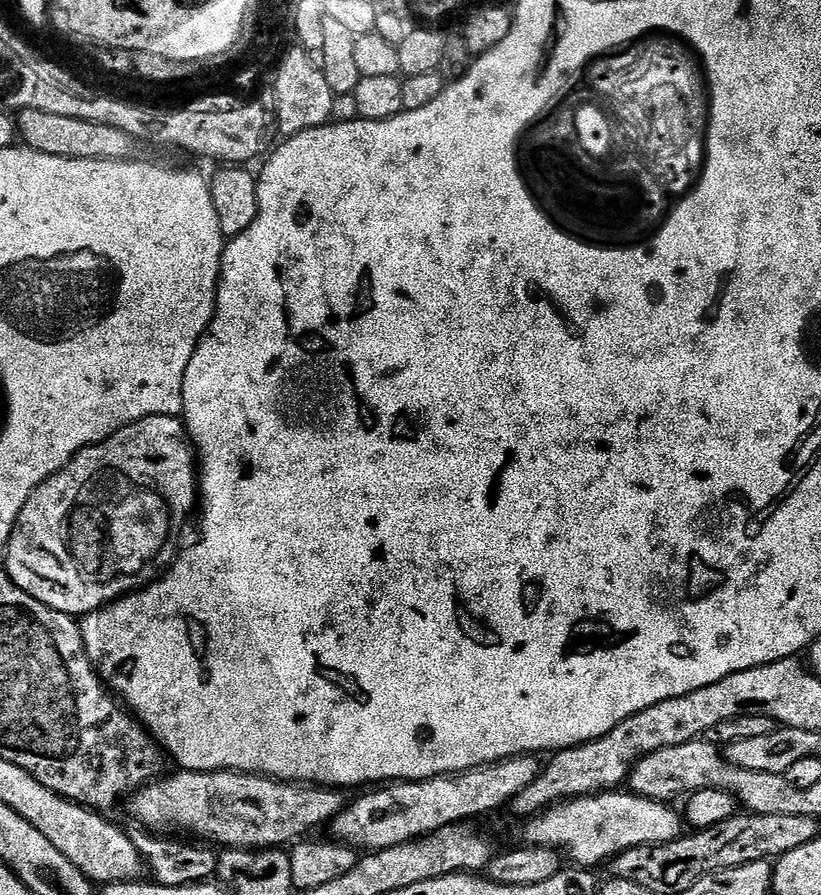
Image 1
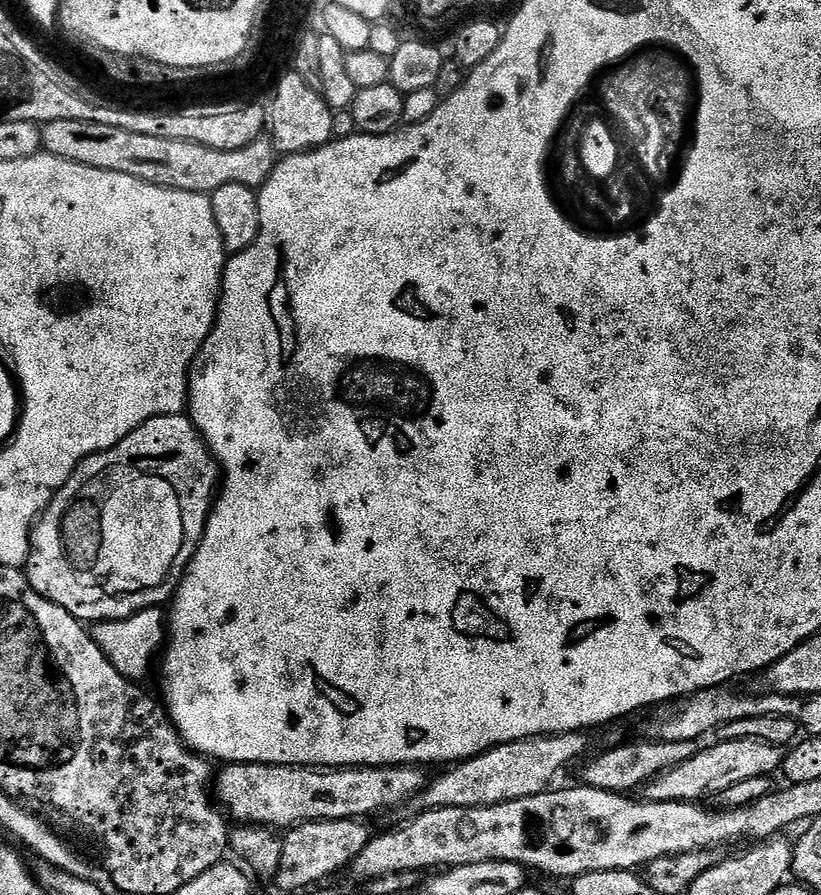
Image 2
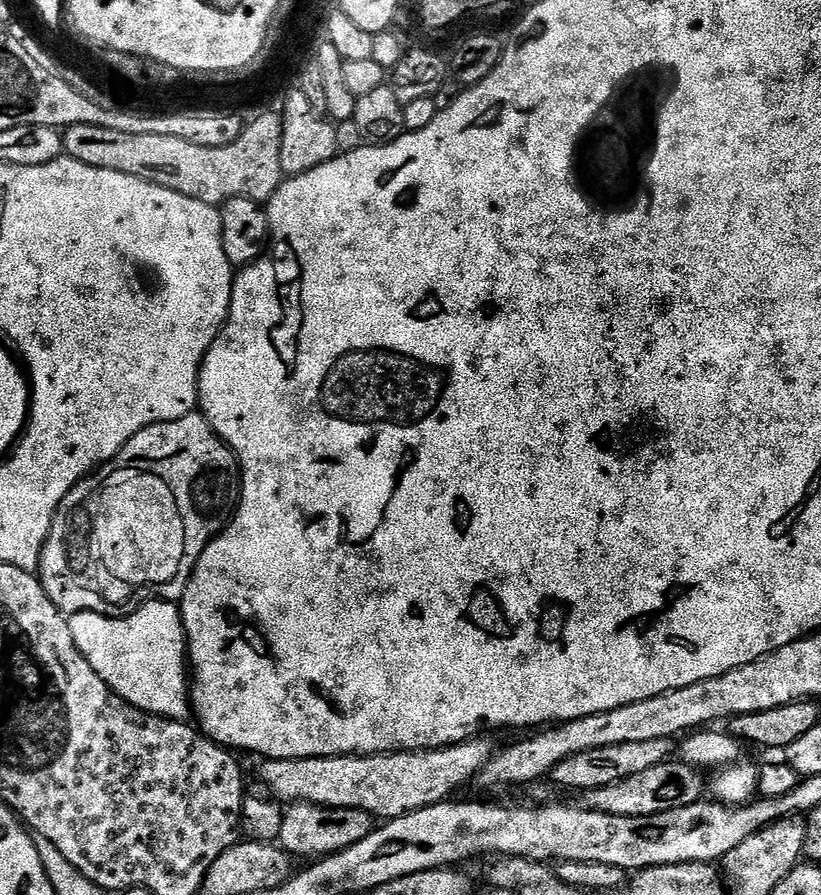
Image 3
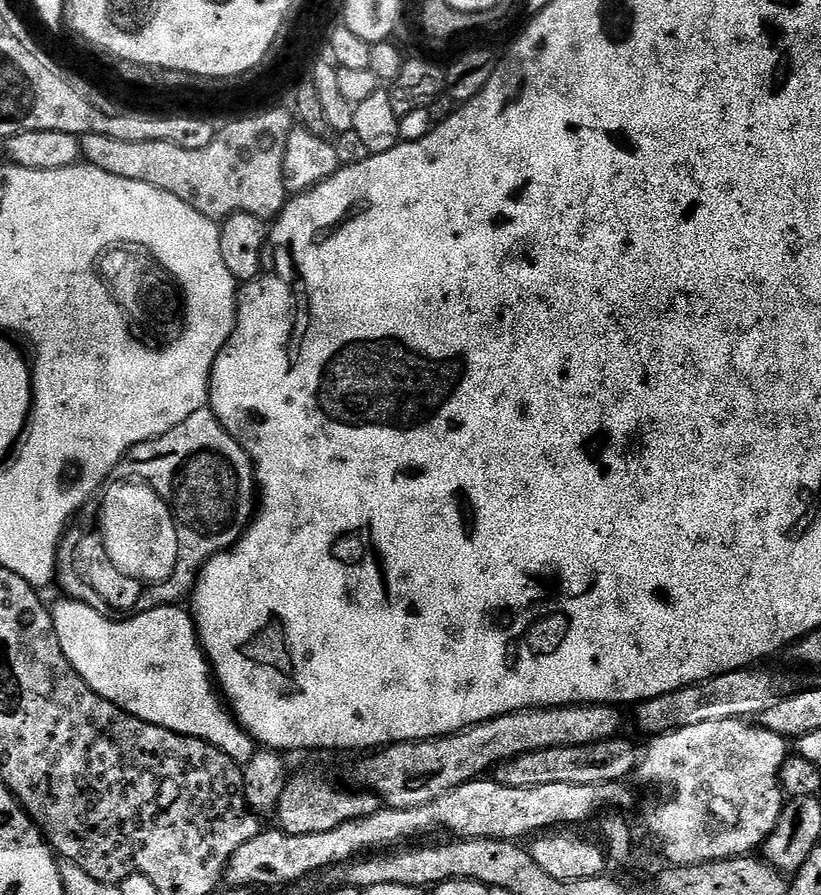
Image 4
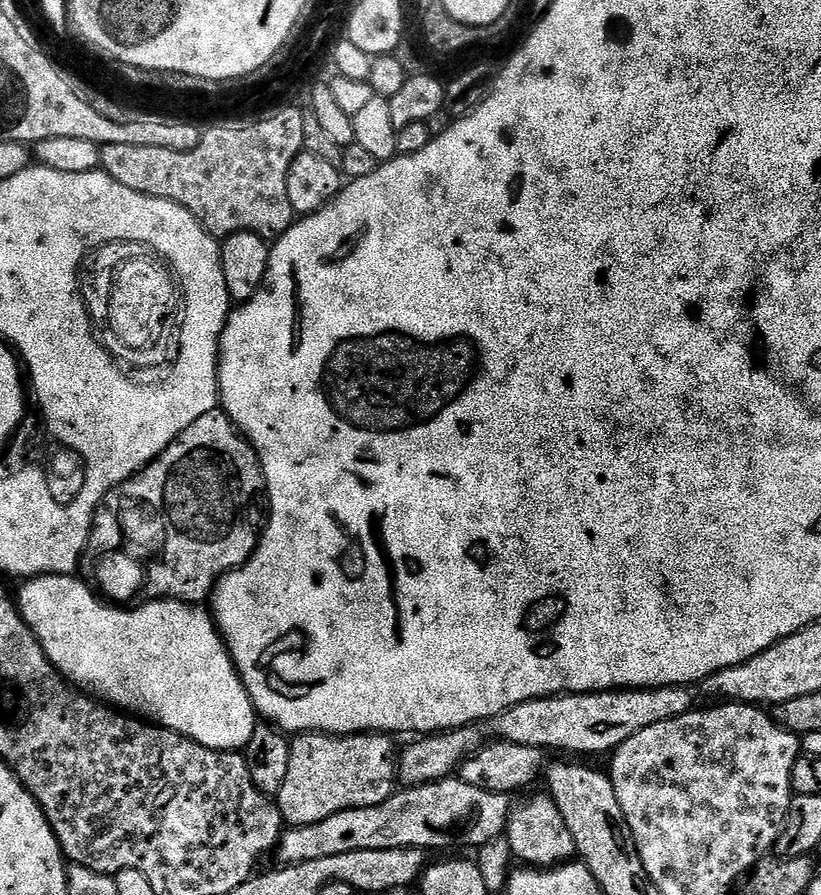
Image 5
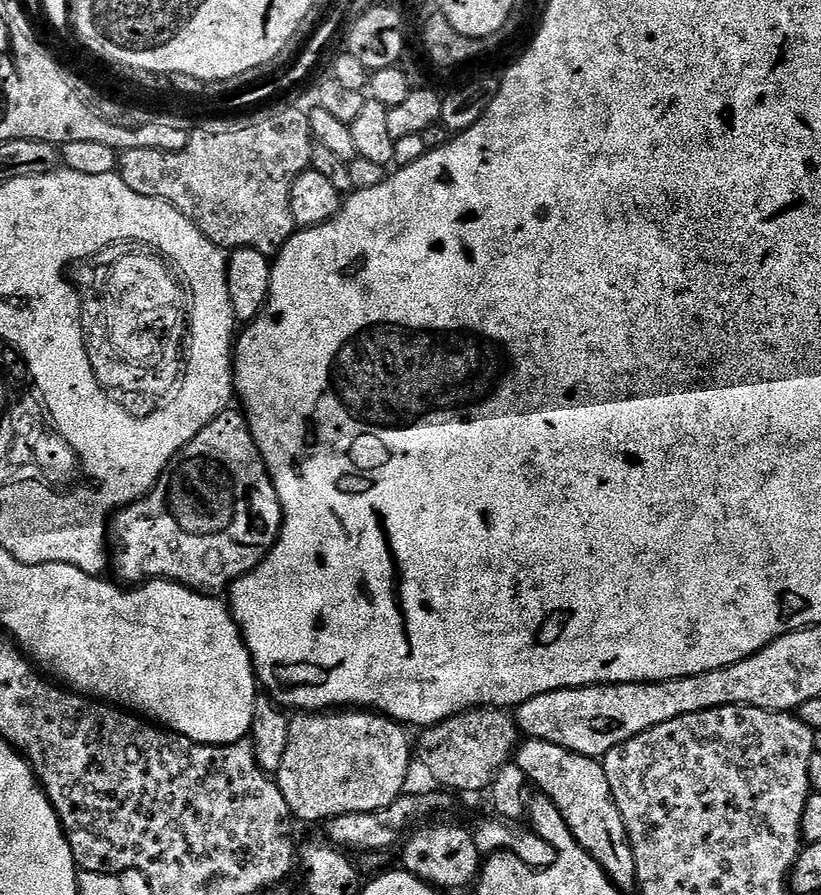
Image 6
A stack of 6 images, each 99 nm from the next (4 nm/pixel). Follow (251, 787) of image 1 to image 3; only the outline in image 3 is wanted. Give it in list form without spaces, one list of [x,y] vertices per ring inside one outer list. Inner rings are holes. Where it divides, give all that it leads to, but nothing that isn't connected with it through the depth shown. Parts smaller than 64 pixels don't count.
[[[481,734],[471,740],[463,740],[461,744],[451,744],[449,748],[428,748],[424,752],[385,752],[382,756],[323,756],[322,758],[286,758],[285,760],[264,760],[260,768],[260,780],[265,784],[271,795],[275,796],[281,804],[313,804],[323,808],[357,808],[366,810],[371,816],[379,818],[381,821],[393,820],[399,816],[410,814],[414,810],[422,810],[431,804],[442,804],[449,799],[451,792],[459,790],[463,784],[470,784],[480,772],[482,766],[486,766],[488,759],[494,754],[494,747],[486,738],[487,735]]]

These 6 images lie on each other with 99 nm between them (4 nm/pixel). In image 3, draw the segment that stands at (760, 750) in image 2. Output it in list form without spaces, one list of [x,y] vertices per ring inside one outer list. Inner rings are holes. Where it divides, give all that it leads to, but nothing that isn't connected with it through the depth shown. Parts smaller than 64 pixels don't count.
[[[665,762],[658,766],[653,766],[651,770],[645,770],[630,778],[622,778],[622,782],[614,782],[610,786],[595,788],[589,792],[583,793],[582,800],[587,807],[593,808],[596,812],[602,814],[614,814],[618,818],[650,818],[650,814],[666,814],[670,810],[685,808],[691,804],[698,804],[706,796],[706,776],[704,776],[699,767],[695,764],[685,764],[683,762]]]

